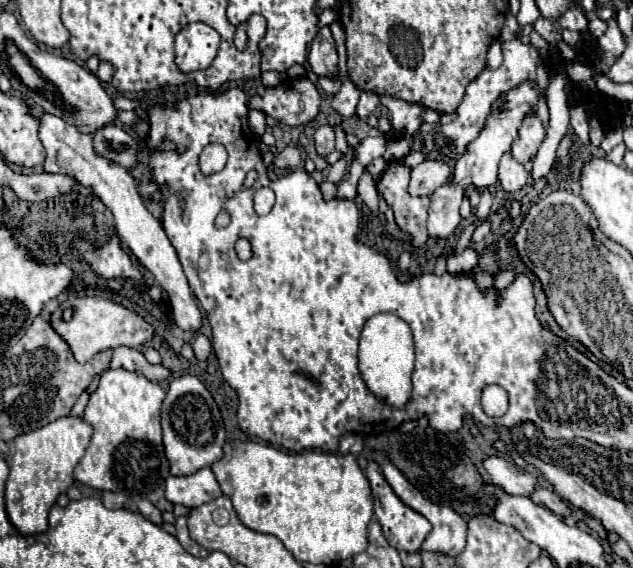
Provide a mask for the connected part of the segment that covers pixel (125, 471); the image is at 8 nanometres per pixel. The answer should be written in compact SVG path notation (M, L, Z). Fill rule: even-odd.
M123 369L105 371L83 413L83 419L93 427L93 437L73 477L93 489L107 489L127 497L145 497L157 487L163 487L165 479L171 475L159 415L163 399L165 389L143 375Z

